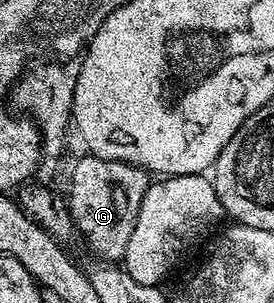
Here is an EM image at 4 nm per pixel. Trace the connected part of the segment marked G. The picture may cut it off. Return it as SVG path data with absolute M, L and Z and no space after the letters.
M85 154L74 166L69 176L67 207L76 231L85 235L85 244L101 259L98 261L124 261L127 242L131 242L139 218L139 206L150 183L150 173L144 168L136 168L127 162L104 160L92 154Z

